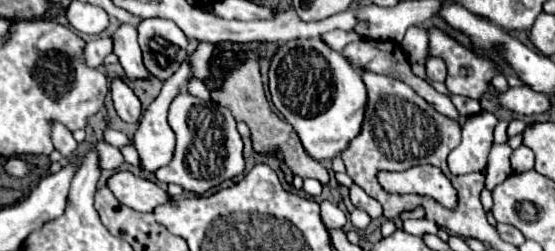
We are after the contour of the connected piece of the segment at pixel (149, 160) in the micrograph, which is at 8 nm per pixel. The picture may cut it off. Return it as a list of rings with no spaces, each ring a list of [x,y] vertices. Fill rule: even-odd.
[[[188,37],[188,47],[186,47],[186,59],[180,63],[178,71],[174,75],[170,75],[166,81],[164,81],[164,87],[160,91],[160,95],[150,103],[150,107],[144,111],[142,119],[140,119],[140,125],[138,125],[138,131],[132,139],[138,155],[140,155],[140,167],[144,171],[156,171],[158,167],[164,167],[166,163],[170,163],[172,155],[174,155],[174,131],[170,131],[170,125],[166,121],[166,113],[168,113],[168,105],[170,101],[174,99],[174,95],[178,95],[180,91],[184,91],[184,85],[186,85],[186,77],[190,75],[192,71],[192,65],[190,65],[190,57],[192,53],[196,51],[198,47],[198,41]]]

